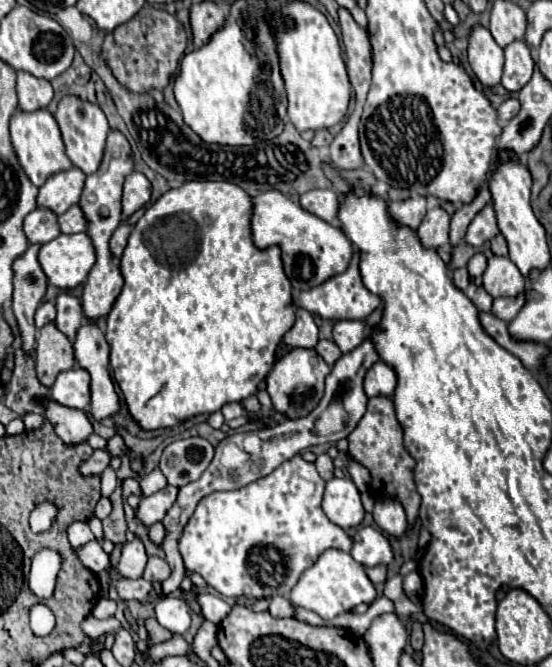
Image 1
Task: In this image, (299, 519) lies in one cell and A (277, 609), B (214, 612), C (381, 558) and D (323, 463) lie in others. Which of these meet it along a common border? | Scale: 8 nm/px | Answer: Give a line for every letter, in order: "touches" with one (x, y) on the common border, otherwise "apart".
A: touches (279, 594)
B: touches (222, 596)
C: touches (352, 543)
D: touches (319, 473)

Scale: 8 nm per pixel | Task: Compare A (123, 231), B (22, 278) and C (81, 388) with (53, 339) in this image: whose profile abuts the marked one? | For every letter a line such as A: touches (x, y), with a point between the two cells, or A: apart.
A: apart
B: touches (35, 341)
C: touches (60, 372)

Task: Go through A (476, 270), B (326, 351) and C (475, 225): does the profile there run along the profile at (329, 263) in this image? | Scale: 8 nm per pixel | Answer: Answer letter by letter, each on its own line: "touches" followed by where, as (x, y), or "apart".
A: apart
B: apart
C: apart

